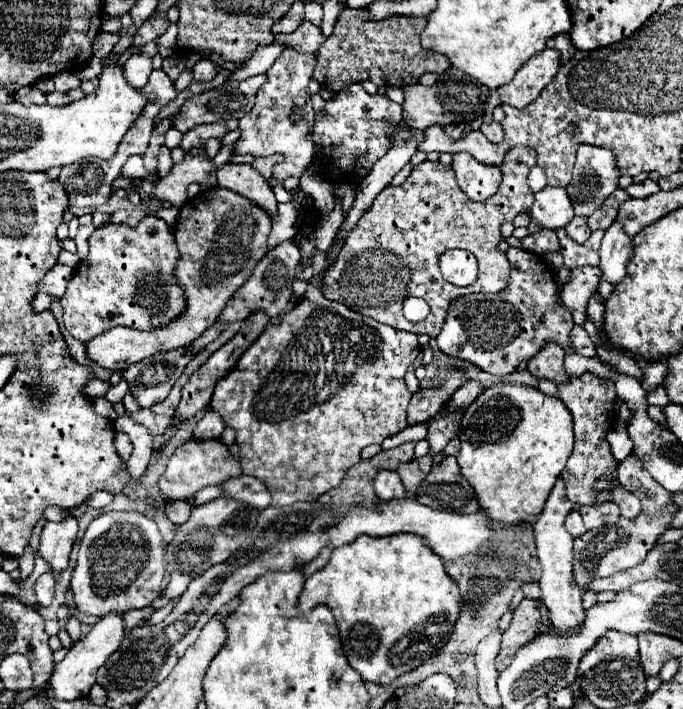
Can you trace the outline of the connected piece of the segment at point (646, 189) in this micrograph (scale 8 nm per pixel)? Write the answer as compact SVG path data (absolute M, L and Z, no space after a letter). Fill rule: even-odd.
M650 178L644 180L644 182L640 182L640 184L632 184L632 186L626 188L626 192L630 194L630 198L648 198L648 196L656 194L658 190L660 190L658 182L650 180Z

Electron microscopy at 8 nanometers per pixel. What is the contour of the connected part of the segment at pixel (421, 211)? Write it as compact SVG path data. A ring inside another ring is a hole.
M528 146L512 148L504 156L502 164L506 164L506 176L500 190L482 202L474 202L464 196L450 166L430 160L414 166L404 184L384 188L376 196L372 208L358 220L356 228L352 228L336 264L326 270L322 278L324 298L336 300L350 310L380 320L396 330L436 338L454 298L472 292L504 290L510 278L510 262L506 254L498 250L498 244L502 242L500 226L504 222L512 222L520 212L528 212L534 202L534 192L526 178L536 166L536 150ZM450 248L462 248L476 256L478 282L460 288L442 278L438 258ZM410 296L418 296L428 302L430 314L426 320L410 322L404 318L402 304Z

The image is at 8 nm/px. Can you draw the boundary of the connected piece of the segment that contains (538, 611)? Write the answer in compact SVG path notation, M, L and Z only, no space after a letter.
M524 598L522 604L514 610L508 630L502 634L502 648L496 658L498 672L502 672L512 662L512 656L516 654L516 650L524 646L528 640L532 640L536 632L542 632L544 626L552 626L544 604L540 600Z

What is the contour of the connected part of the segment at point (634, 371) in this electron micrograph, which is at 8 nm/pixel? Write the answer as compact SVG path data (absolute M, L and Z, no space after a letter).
M590 318L586 320L584 330L586 330L586 332L588 332L588 336L592 338L592 342L594 342L594 346L596 346L596 356L598 356L604 364L608 364L608 366L610 366L614 372L618 372L618 374L632 376L632 378L636 378L638 382L642 382L644 372L638 368L636 360L634 360L634 358L630 358L628 354L612 352L612 350L610 350L610 348L602 342L602 338L600 338L600 334L598 334L598 328L594 326L594 322L592 322Z

